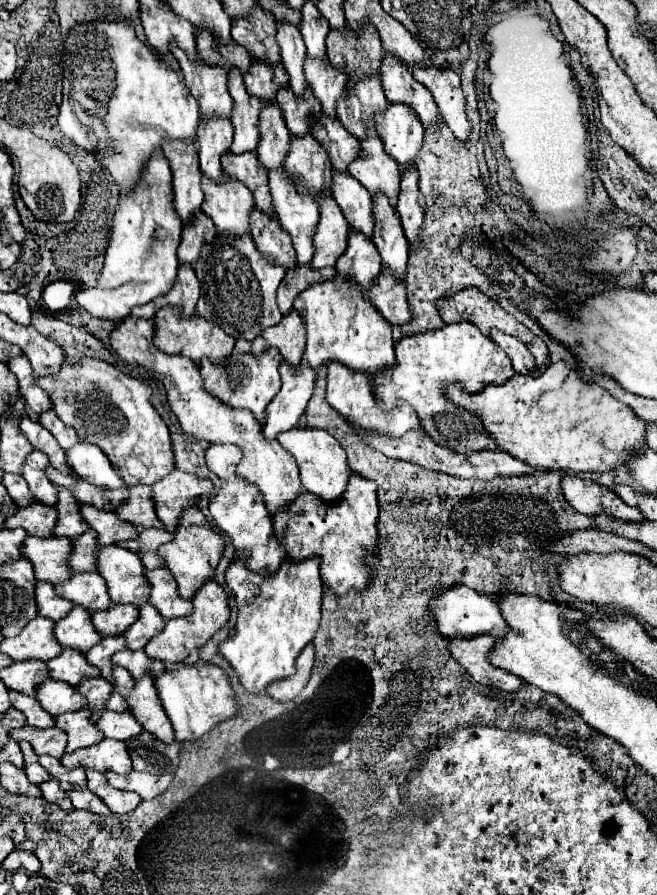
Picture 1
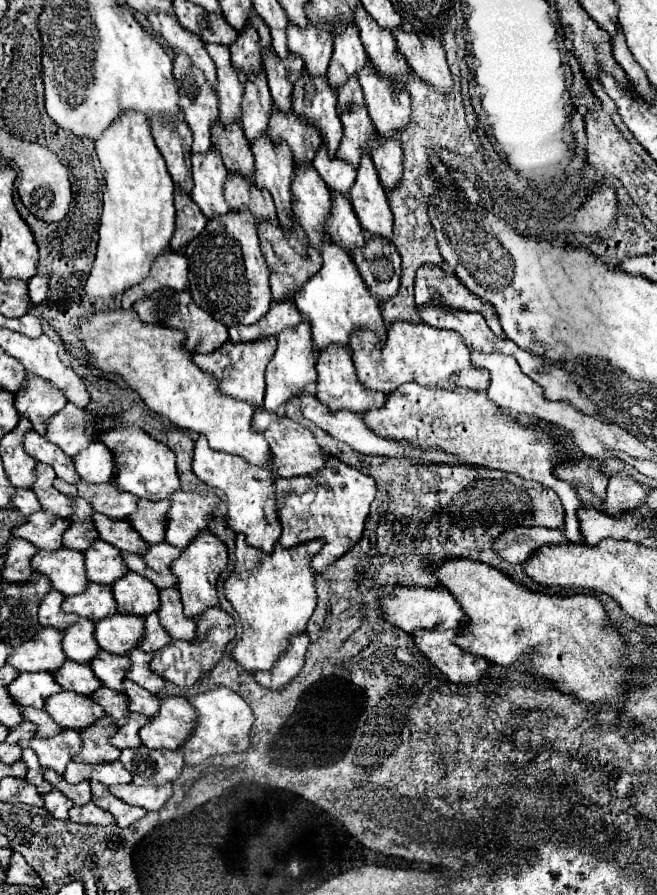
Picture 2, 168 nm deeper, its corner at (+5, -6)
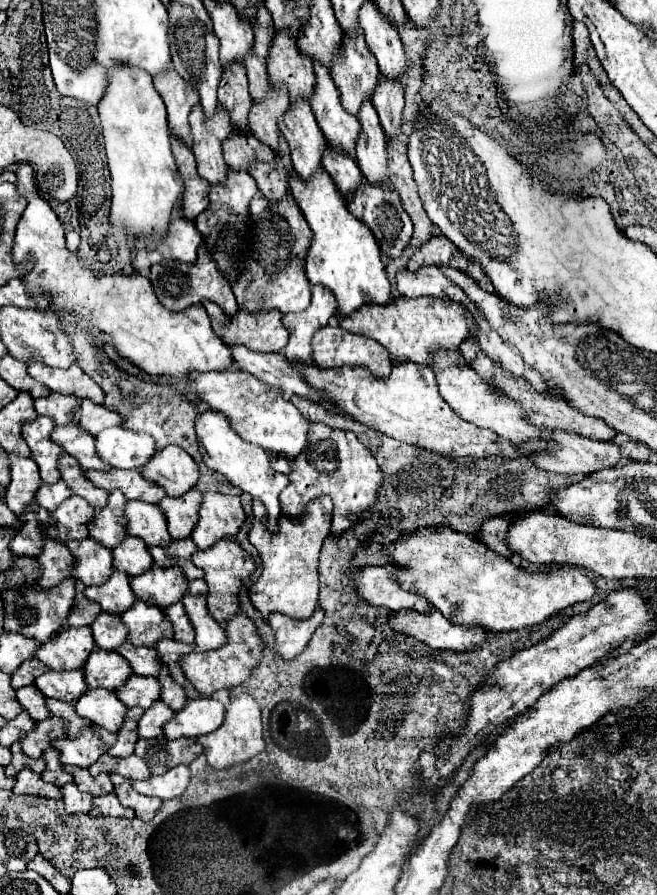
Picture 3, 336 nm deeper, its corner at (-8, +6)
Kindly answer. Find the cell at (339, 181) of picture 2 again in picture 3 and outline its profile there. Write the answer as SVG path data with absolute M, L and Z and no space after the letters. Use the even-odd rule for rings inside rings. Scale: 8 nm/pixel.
M313 64L317 76L317 92L313 92L313 114L319 128L331 146L341 148L349 156L355 156L355 142L361 130L361 124L355 116L349 116L341 104L341 94L337 92L329 68L323 64Z

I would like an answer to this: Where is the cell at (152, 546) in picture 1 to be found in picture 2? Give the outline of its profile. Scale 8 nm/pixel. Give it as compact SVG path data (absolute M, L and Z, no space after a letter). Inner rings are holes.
M168 542L150 544L146 554L122 552L122 560L126 562L126 566L130 570L146 576L158 588L170 588L176 584L176 576L172 576L170 564L178 556L180 556L180 550L176 546L170 546Z

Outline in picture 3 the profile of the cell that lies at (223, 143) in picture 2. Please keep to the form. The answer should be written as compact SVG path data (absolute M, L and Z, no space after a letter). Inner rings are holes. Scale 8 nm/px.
M233 64L233 68L223 68L219 82L219 102L229 110L233 128L245 130L253 98L249 96L247 90L247 74L243 64Z

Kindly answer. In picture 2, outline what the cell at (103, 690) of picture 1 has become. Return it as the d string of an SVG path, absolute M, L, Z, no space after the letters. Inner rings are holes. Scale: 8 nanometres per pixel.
M102 686L102 688L98 688L90 698L104 708L106 716L110 716L116 726L124 724L124 718L128 716L128 708L126 708L128 698L126 698L124 694L118 694L118 692ZM120 720L122 720L122 722L120 722Z

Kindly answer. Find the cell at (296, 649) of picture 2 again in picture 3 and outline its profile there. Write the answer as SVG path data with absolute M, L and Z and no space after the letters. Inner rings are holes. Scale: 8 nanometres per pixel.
M317 606L317 610L313 612L311 618L305 620L297 620L297 618L289 618L285 614L269 614L271 628L275 630L275 638L277 638L277 654L285 660L295 658L299 652L303 652L303 648L307 646L309 638L313 636L315 628L323 622L323 608Z

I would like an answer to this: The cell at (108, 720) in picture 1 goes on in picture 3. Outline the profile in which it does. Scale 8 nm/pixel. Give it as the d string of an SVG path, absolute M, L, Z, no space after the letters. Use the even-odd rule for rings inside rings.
M157 700L157 702L153 704L153 708L149 708L149 710L145 712L145 716L141 718L139 728L137 728L139 736L141 736L141 738L157 738L159 734L163 734L163 726L165 726L173 716L175 716L175 712L173 712L165 702Z

